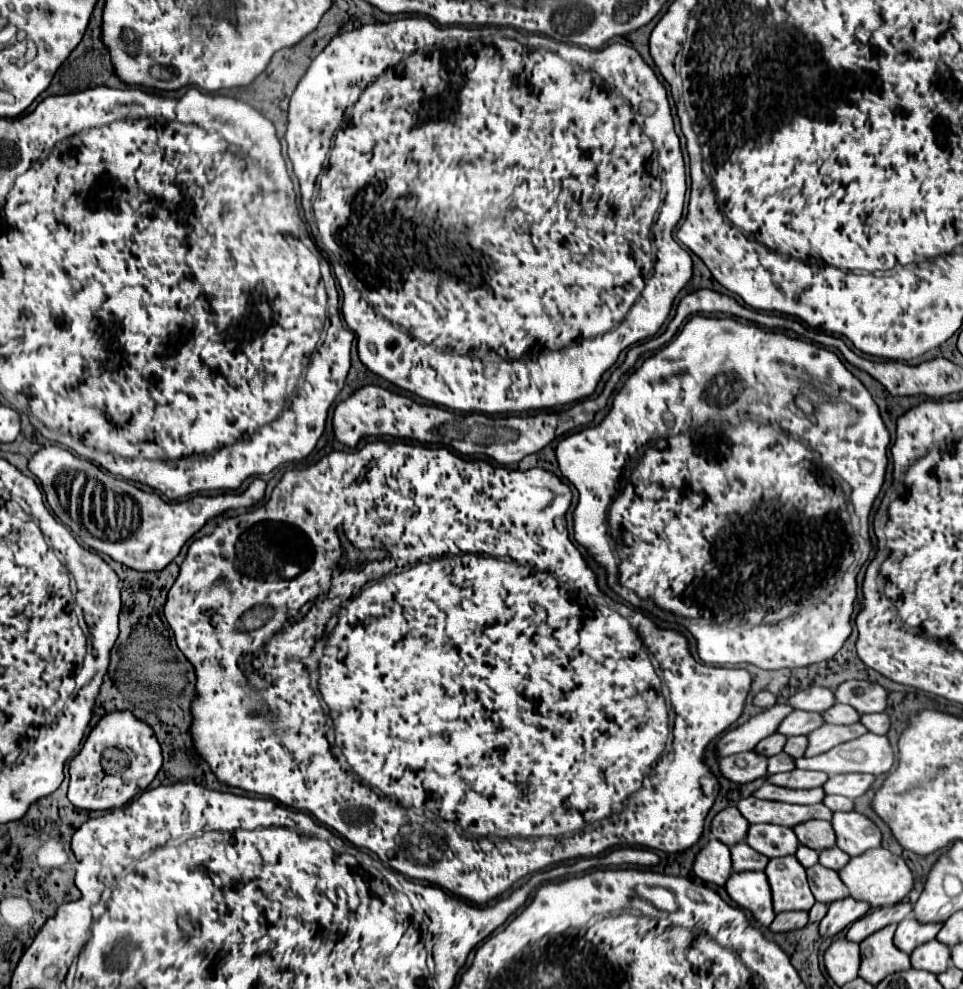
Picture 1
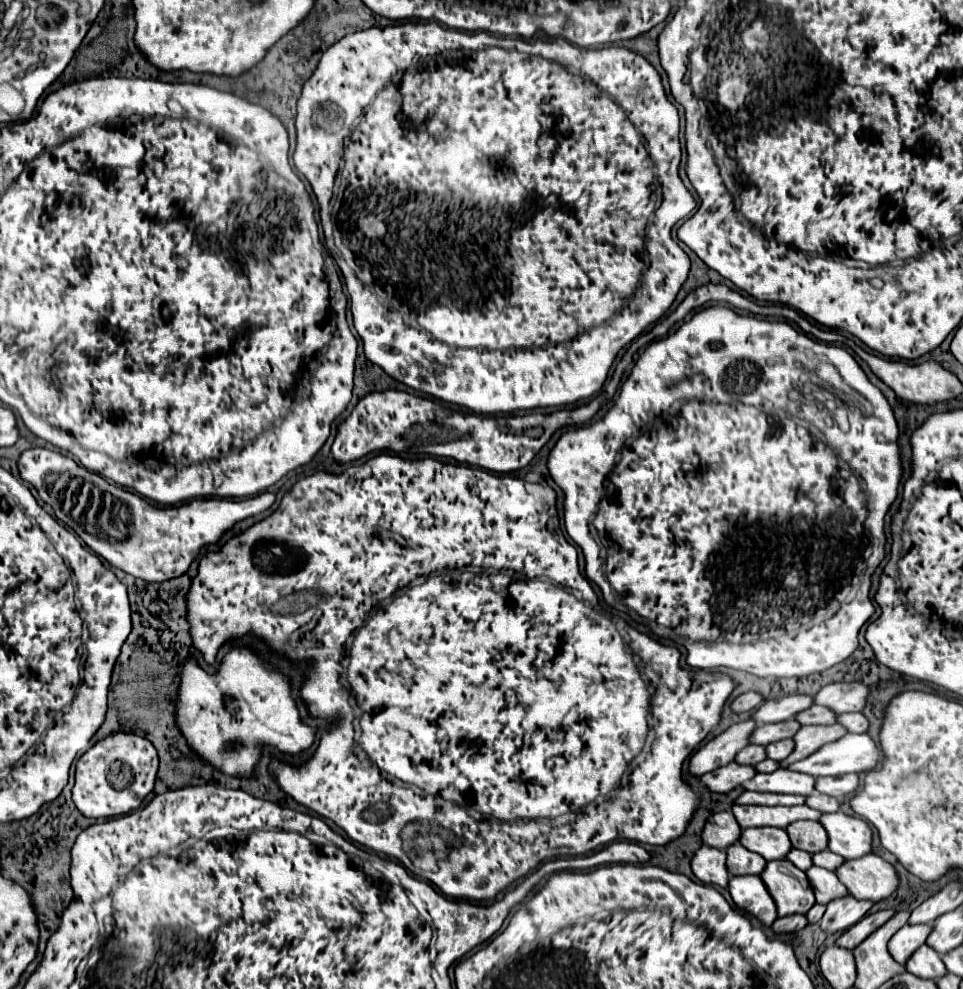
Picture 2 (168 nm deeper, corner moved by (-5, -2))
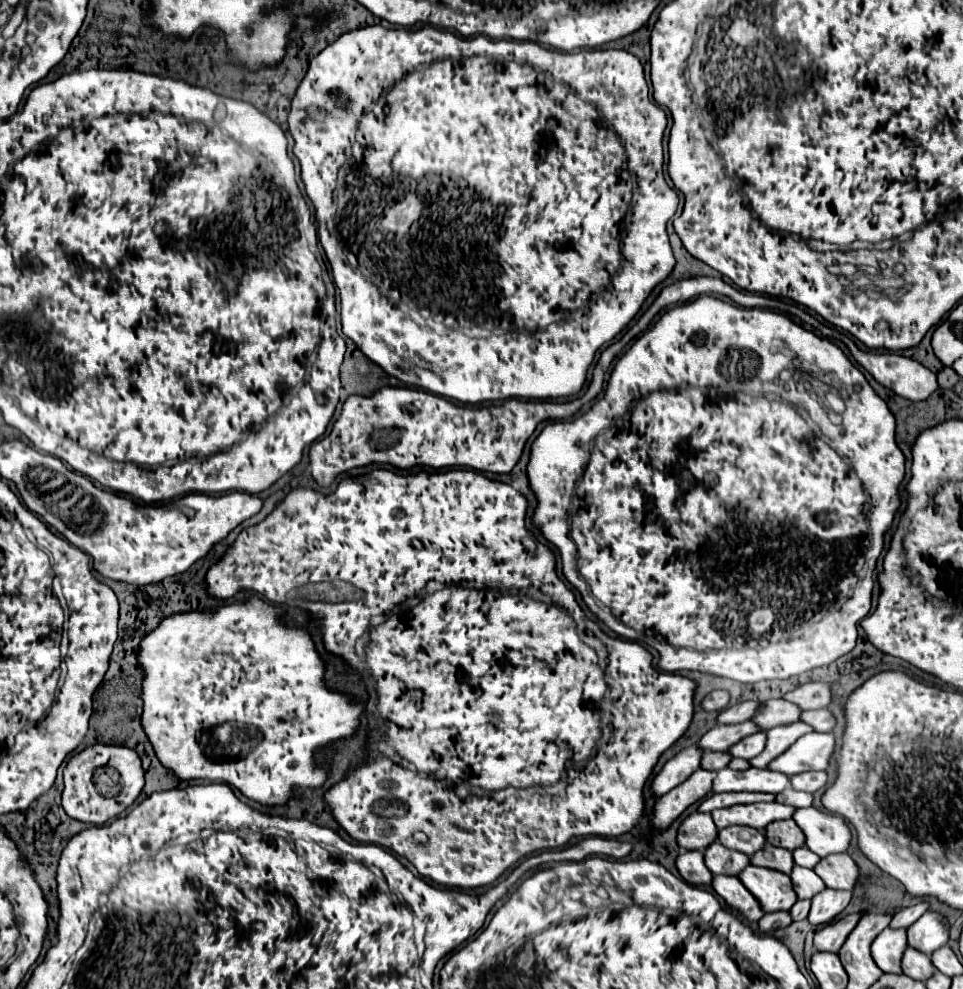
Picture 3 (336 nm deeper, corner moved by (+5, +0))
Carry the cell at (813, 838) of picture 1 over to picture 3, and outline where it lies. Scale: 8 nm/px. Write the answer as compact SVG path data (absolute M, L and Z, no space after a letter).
M778 820L766 828L766 840L772 846L782 846L786 850L796 850L806 844L806 836L794 820Z

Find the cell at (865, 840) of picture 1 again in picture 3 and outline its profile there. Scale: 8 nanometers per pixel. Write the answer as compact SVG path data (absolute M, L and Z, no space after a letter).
M810 806L798 808L794 812L794 820L806 834L806 846L820 858L848 850L852 832L842 816L820 812L814 806Z

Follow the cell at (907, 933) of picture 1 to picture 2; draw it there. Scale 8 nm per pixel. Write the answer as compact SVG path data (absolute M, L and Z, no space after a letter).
M906 924L900 928L888 942L888 952L898 964L906 964L906 960L926 942L932 926L930 924L920 924L920 926L910 926Z

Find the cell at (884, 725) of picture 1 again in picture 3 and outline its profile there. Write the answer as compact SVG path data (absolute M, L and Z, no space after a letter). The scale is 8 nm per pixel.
M808 710L802 714L802 722L814 726L816 732L830 732L836 726L836 718L830 710Z

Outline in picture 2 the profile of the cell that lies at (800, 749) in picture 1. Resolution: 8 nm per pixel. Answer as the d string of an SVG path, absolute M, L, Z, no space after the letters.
M778 740L776 744L768 744L766 752L768 752L768 758L780 762L780 760L784 760L792 752L792 748L794 748L792 740Z

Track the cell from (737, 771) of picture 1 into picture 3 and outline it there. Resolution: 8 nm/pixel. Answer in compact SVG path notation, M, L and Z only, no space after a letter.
M698 768L688 780L672 788L668 794L664 794L656 806L654 806L654 818L652 824L656 830L664 830L666 826L672 824L690 804L702 800L704 796L710 794L714 780L714 772Z

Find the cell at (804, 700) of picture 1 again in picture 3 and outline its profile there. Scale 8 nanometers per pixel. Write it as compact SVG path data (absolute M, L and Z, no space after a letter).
M754 700L740 702L740 704L734 704L734 706L728 706L726 710L720 712L718 724L738 724L738 722L752 720L754 714L758 712L758 708L760 708L760 702L754 702Z

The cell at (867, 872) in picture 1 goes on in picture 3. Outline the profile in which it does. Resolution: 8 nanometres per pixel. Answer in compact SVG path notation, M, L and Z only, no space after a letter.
M846 852L822 858L814 868L814 872L822 876L828 888L834 888L834 890L854 890L860 876L858 864Z

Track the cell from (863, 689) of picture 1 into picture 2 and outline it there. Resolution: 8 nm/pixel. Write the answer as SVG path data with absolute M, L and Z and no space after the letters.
M834 682L814 696L814 704L826 706L836 714L844 712L862 712L866 706L866 696L868 696L868 686L860 682Z

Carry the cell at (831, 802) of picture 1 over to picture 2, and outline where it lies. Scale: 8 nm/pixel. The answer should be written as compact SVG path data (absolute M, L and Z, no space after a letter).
M812 792L806 796L806 806L818 810L818 812L836 812L838 810L838 800L832 796L824 796L820 792Z

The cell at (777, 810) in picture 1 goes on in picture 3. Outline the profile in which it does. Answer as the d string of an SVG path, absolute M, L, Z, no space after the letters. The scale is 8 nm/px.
M770 802L770 804L736 804L730 808L720 808L712 812L714 824L718 828L726 828L732 824L742 824L742 826L752 826L764 830L770 822L792 818L796 812L794 806Z

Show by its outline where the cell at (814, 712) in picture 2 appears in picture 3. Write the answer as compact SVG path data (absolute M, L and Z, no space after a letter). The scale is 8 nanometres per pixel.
M780 698L780 700L764 702L762 710L758 710L754 720L758 722L758 726L762 726L762 730L770 730L774 726L800 722L800 716L802 716L802 710L798 706Z

